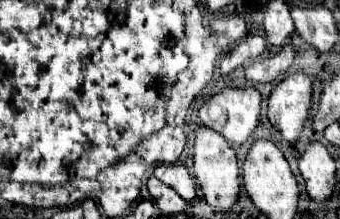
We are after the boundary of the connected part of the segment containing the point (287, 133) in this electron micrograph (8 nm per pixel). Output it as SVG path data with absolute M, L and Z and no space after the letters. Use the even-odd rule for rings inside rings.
M304 71L284 77L268 97L268 119L290 143L296 143L312 107L312 83Z

